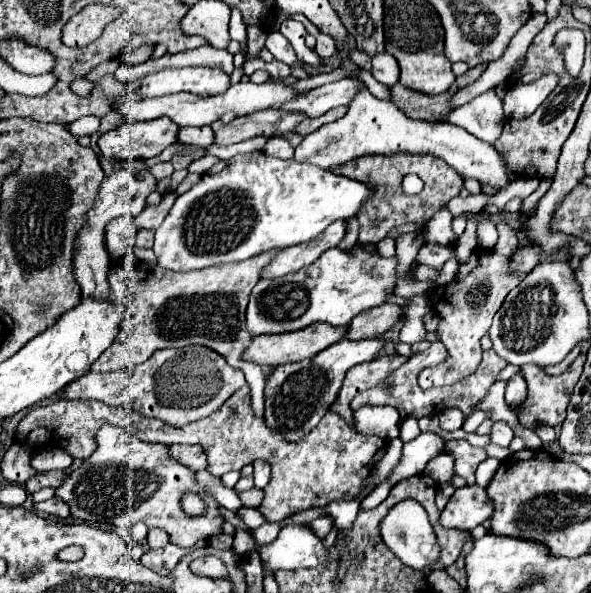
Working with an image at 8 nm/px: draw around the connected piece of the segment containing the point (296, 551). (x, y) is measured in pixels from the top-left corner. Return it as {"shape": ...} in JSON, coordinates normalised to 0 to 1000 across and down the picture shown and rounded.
{"shape":[[[486,884],[462,917],[442,924],[442,941],[459,965],[469,958],[503,961],[557,951],[557,934],[560,927],[550,924],[547,907],[540,907],[523,884]]]}

